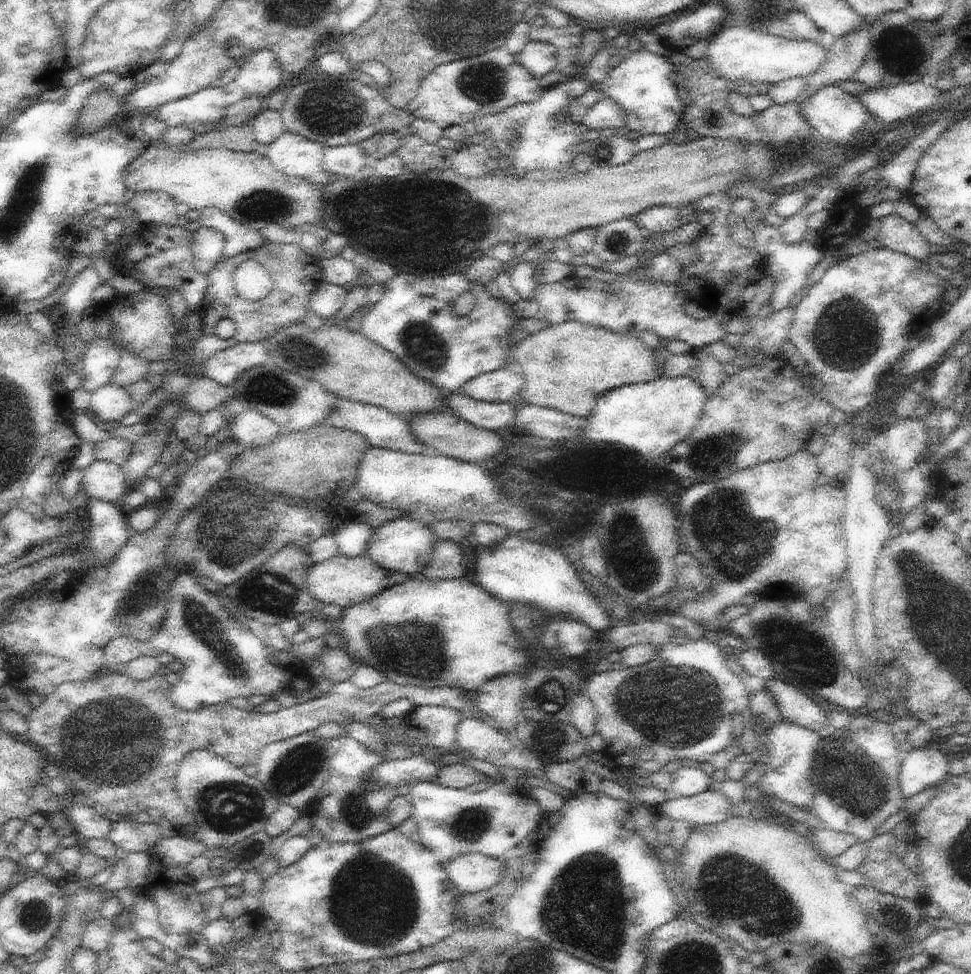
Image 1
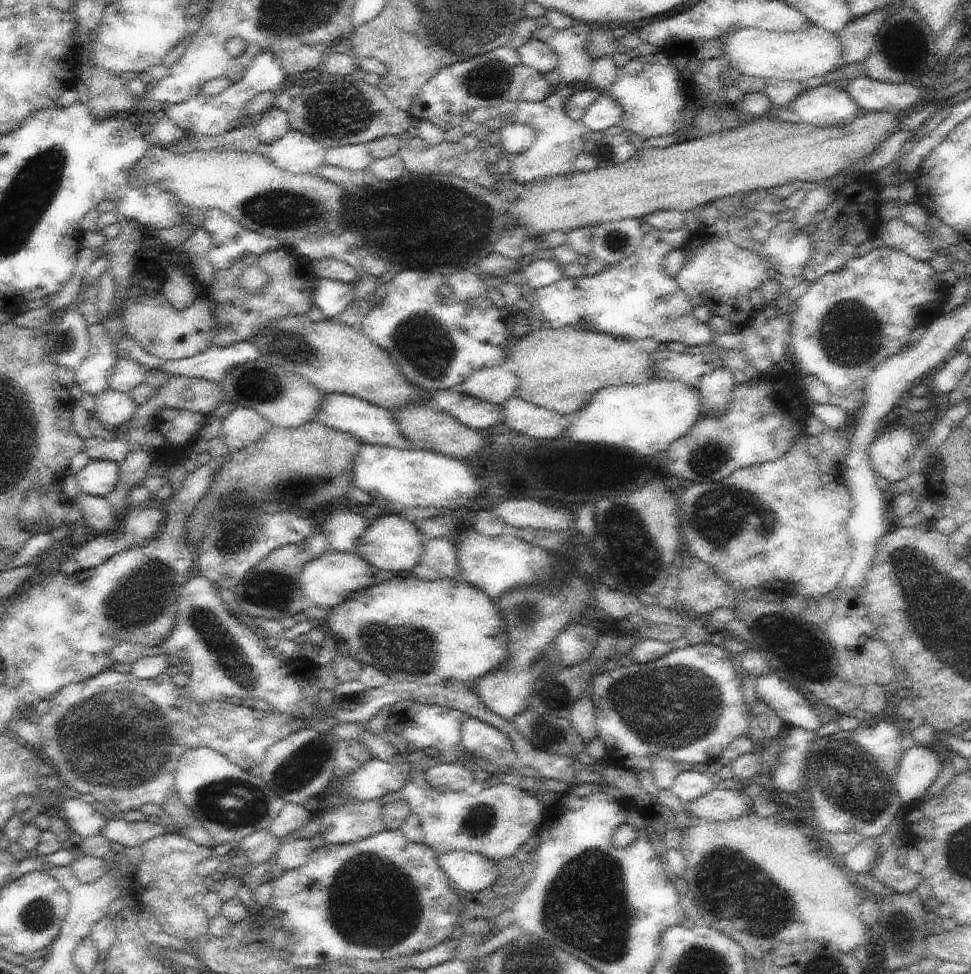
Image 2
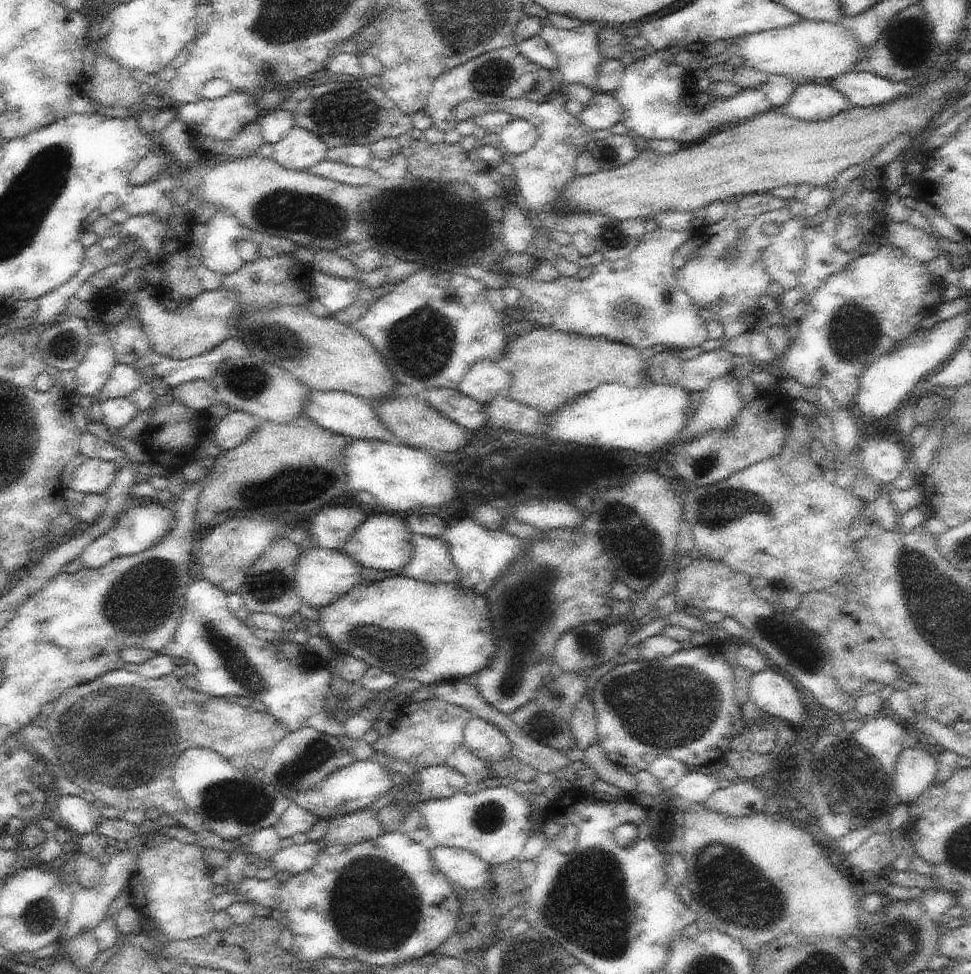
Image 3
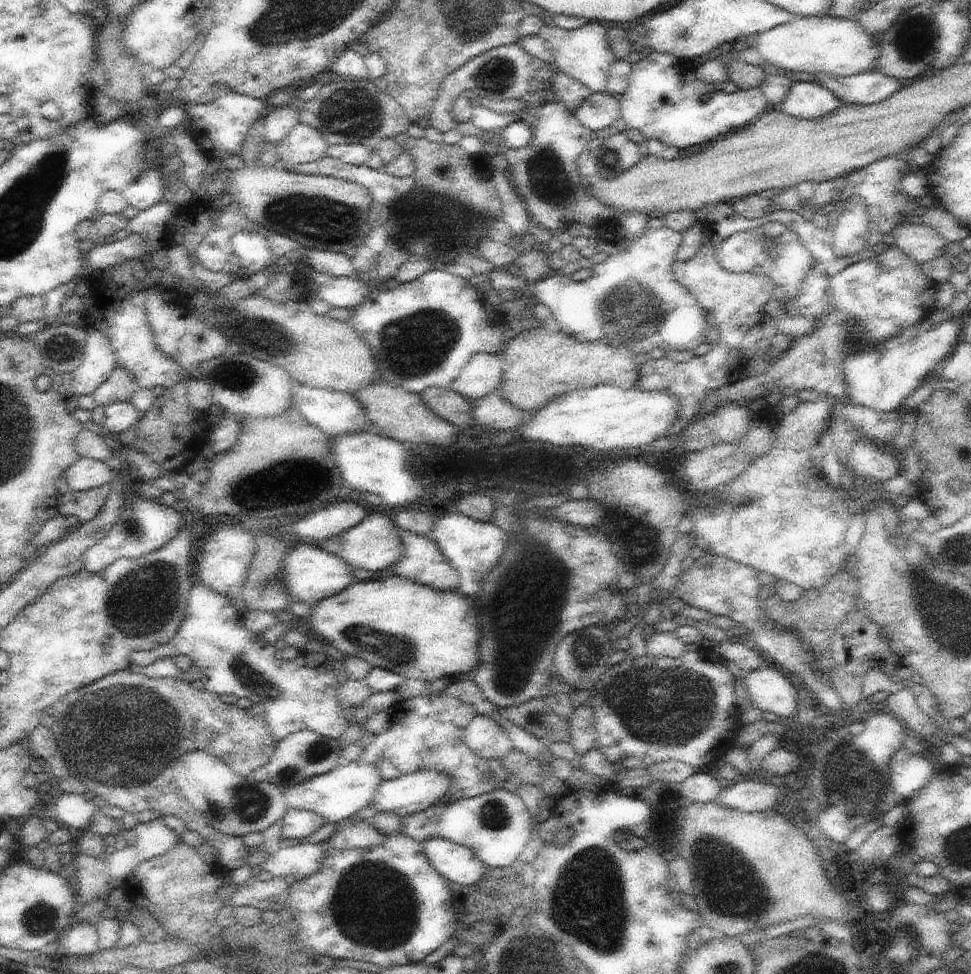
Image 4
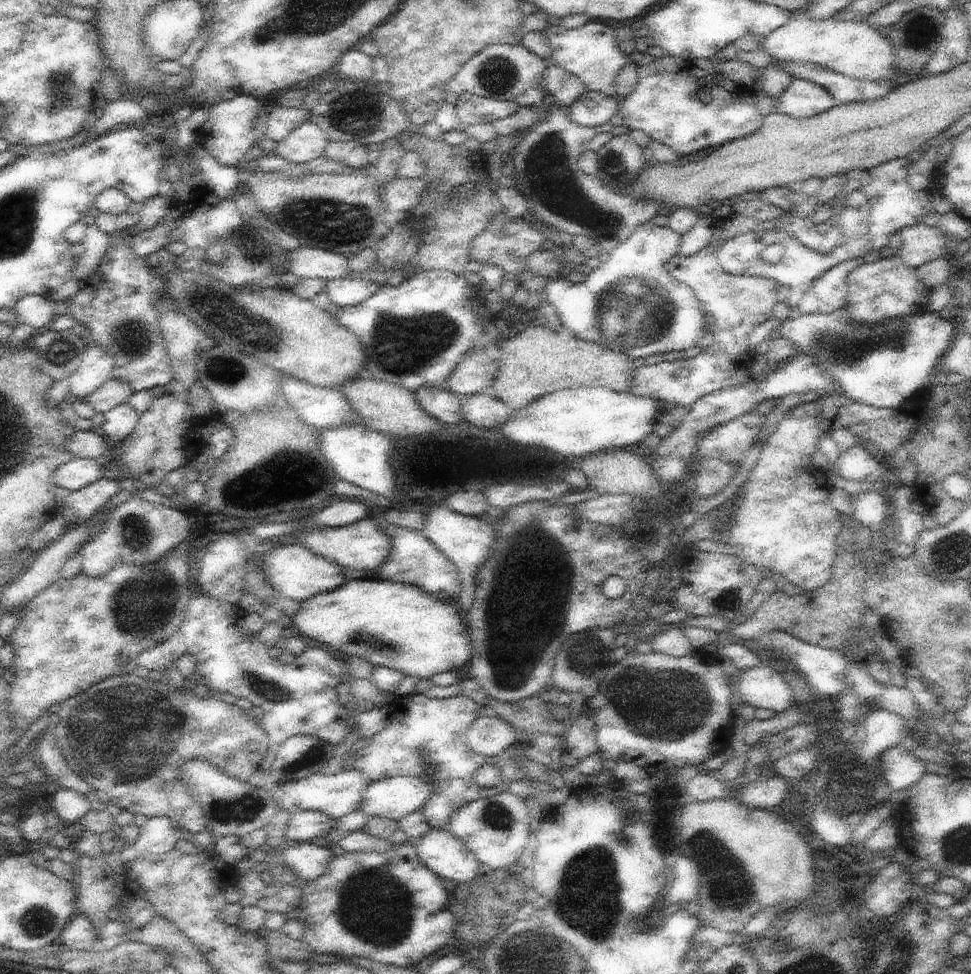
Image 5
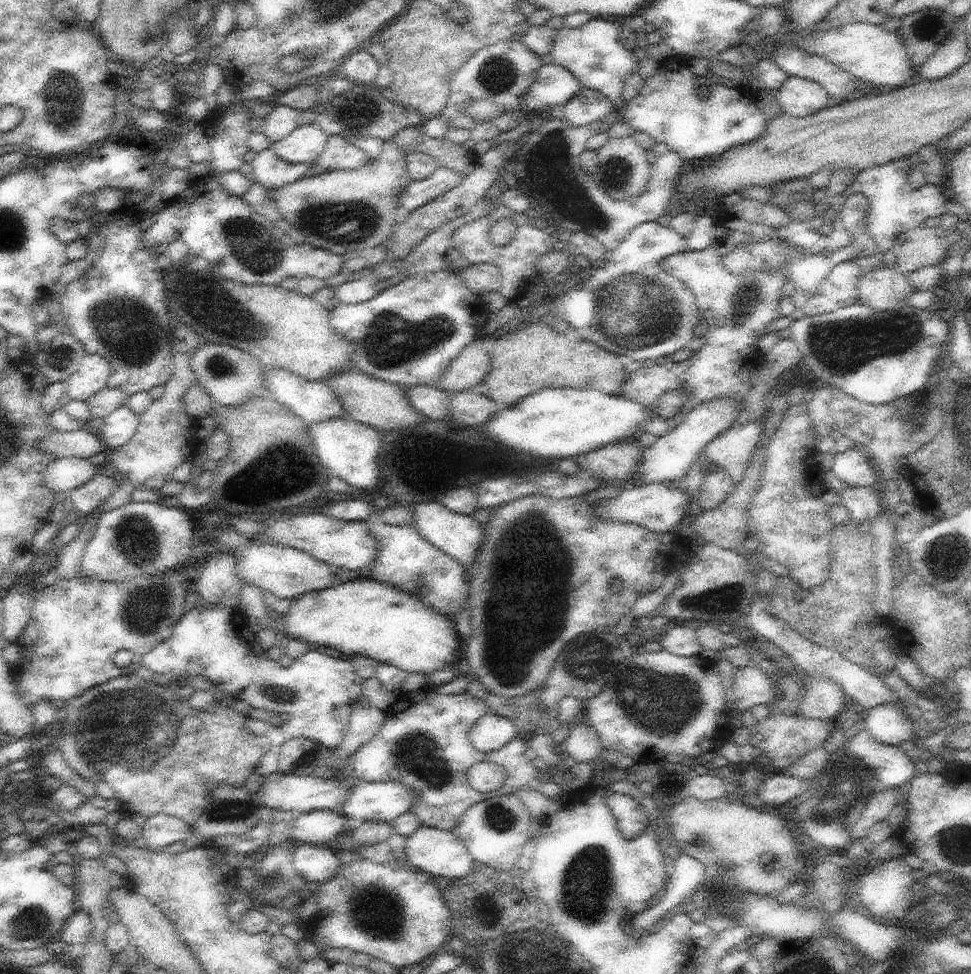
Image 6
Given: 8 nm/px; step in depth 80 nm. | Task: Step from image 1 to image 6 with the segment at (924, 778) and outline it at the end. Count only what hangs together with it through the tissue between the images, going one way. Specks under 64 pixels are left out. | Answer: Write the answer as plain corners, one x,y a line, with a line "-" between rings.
867,729
858,732
846,747
852,757
867,765
886,789
900,788
915,777
911,754
905,753
899,746
878,742

